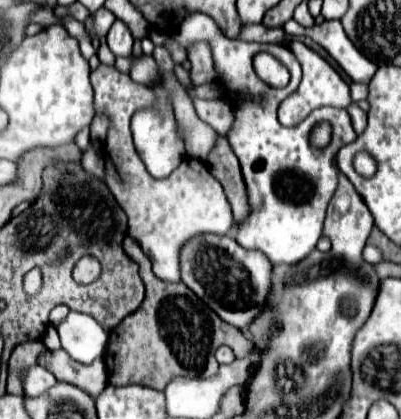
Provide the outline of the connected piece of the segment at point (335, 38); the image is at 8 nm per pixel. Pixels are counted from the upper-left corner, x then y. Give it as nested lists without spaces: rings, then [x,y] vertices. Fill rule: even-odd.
[[[290,19],[284,25],[284,31],[288,35],[308,35],[308,37],[312,37],[316,43],[320,43],[332,55],[332,59],[346,71],[346,75],[352,81],[368,83],[374,77],[376,69],[378,69],[346,37],[340,21],[324,21],[320,25],[314,25],[310,29],[306,29],[300,23],[296,23],[294,19]]]

